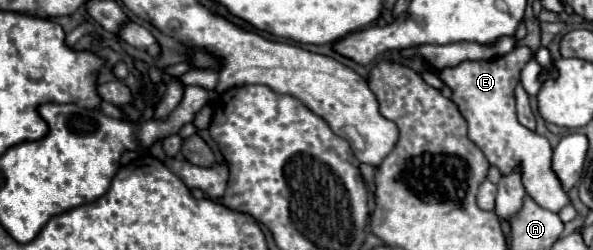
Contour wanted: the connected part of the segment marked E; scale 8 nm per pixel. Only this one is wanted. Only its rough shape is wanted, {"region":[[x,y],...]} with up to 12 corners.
{"region":[[533,53],[441,69],[469,139],[501,173],[523,161],[527,195],[571,199],[551,145],[523,127],[515,85]]}

